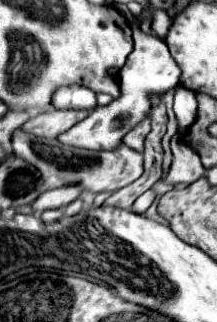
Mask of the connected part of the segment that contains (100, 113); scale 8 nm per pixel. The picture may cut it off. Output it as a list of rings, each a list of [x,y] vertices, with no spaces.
[[[132,20],[128,22],[134,30],[134,50],[120,70],[120,86],[124,86],[122,96],[118,100],[112,100],[108,106],[96,106],[88,118],[60,134],[58,140],[62,144],[88,150],[114,150],[122,144],[126,132],[130,132],[150,112],[152,106],[148,102],[148,94],[164,94],[180,82],[180,66],[174,58],[170,58],[168,46],[158,36],[140,32],[140,28]]]

